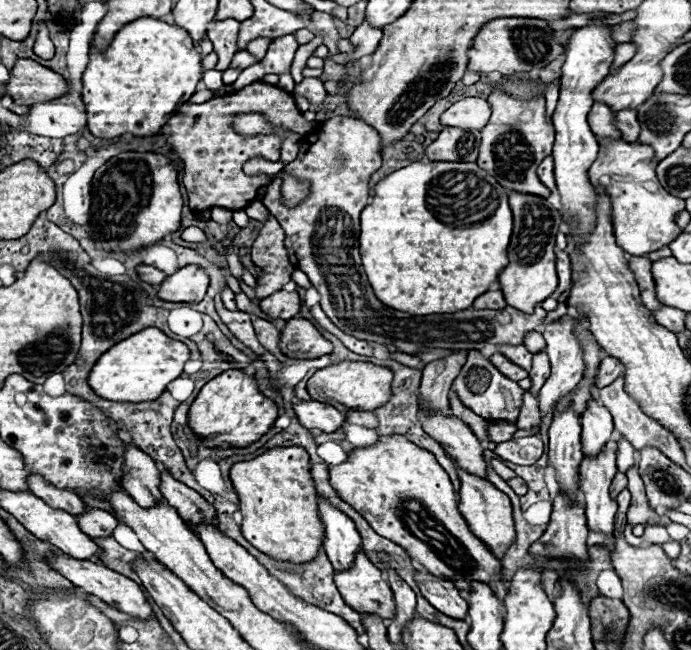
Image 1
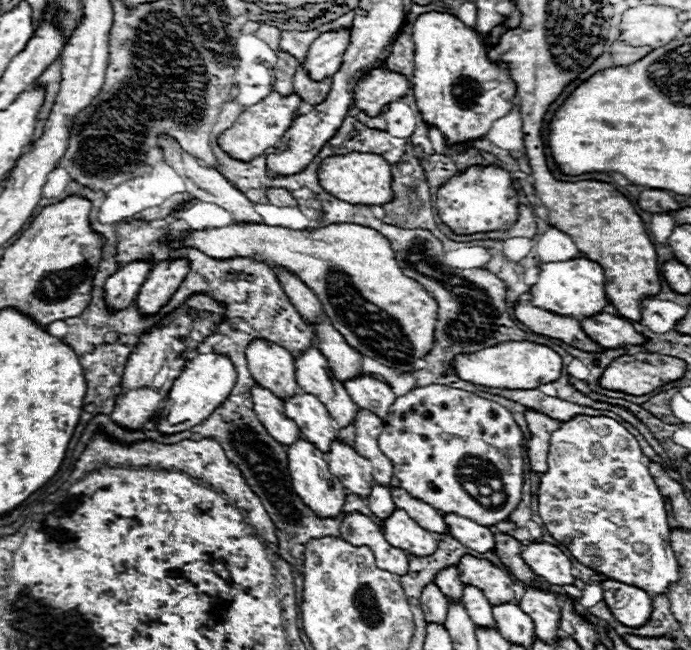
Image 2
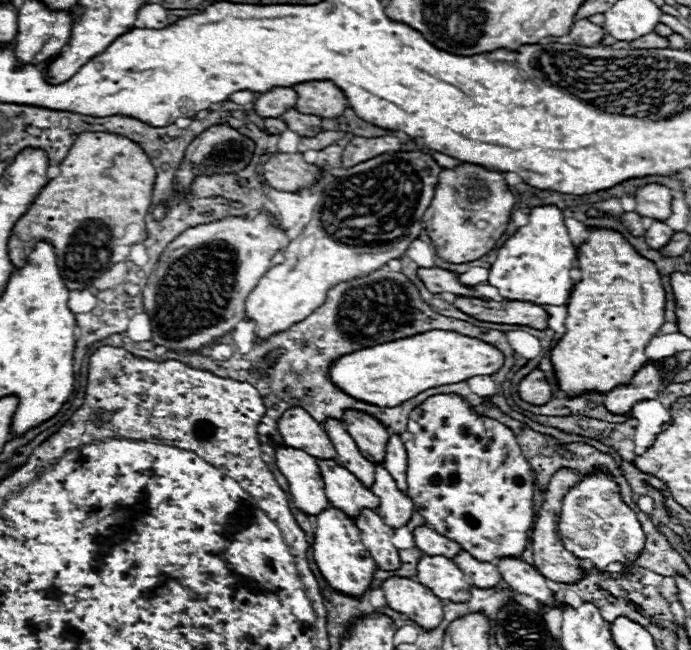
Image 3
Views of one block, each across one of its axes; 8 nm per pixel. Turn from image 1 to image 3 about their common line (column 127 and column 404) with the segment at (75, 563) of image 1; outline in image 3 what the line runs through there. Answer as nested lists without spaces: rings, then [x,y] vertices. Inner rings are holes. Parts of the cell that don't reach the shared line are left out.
[[[390,576],[382,582],[386,606],[406,614],[422,628],[434,628],[444,616],[442,600],[424,584],[402,576]]]

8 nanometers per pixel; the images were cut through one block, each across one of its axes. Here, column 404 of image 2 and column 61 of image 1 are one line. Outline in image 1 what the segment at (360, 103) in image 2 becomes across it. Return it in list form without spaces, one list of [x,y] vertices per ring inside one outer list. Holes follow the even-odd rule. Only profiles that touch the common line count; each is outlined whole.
[[[20,58],[10,70],[10,80],[4,84],[4,96],[22,104],[50,102],[66,94],[66,82],[60,74],[30,58]]]

